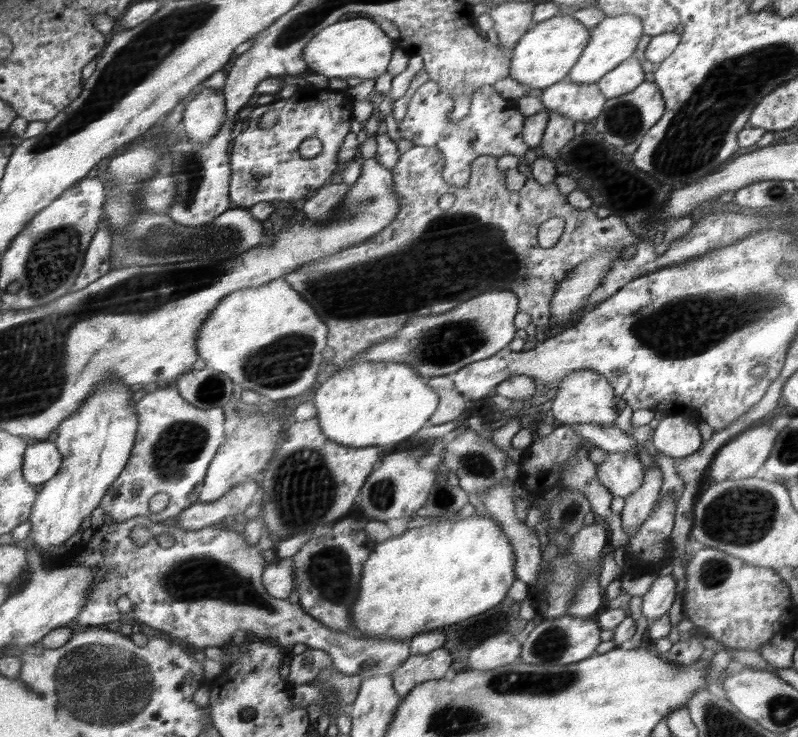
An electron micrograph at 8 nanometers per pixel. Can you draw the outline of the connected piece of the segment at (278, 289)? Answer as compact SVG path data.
M282 278L239 290L226 298L204 323L199 348L207 366L232 376L246 390L260 390L264 402L302 396L312 388L324 360L326 324Z

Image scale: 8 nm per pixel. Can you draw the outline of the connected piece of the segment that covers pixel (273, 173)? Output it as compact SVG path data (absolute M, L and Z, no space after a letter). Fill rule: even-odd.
M325 89L312 100L296 100L296 96L292 96L258 105L248 116L247 129L241 131L232 145L232 208L248 209L259 202L276 199L298 200L324 186L336 170L336 158L344 136L351 131L350 118L353 118L355 104L355 98L348 90ZM269 110L278 114L278 123L268 130L261 130L260 118ZM312 137L322 141L322 151L315 158L302 158L298 146Z

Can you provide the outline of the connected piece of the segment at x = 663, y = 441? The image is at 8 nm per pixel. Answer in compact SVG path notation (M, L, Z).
M669 415L654 430L653 444L666 456L679 460L682 456L695 453L702 438L698 428L682 420L681 415Z

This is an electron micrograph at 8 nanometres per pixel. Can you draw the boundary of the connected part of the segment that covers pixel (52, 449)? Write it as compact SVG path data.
M32 442L24 465L25 477L32 485L46 485L63 468L64 455L55 442Z

